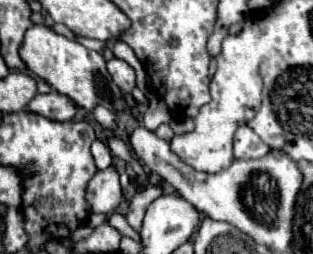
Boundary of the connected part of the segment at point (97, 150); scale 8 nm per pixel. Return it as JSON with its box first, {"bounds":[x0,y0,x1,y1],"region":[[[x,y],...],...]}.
{"bounds":[92,141,112,171],"region":[[[94,141],[92,145],[92,155],[94,155],[94,163],[96,167],[102,171],[102,169],[108,169],[110,163],[112,163],[112,157],[110,157],[110,149],[102,143],[102,141]]]}

